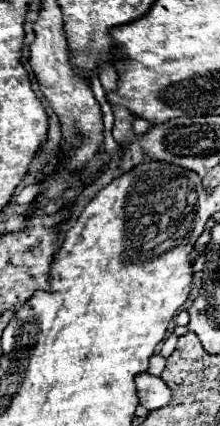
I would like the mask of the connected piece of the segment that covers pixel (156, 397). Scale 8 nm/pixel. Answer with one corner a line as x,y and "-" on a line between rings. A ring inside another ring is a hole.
139,374
137,380
137,394
139,394
139,402
141,406
145,406
147,410
157,410
161,406
165,406
171,400
171,390
169,386
151,374

